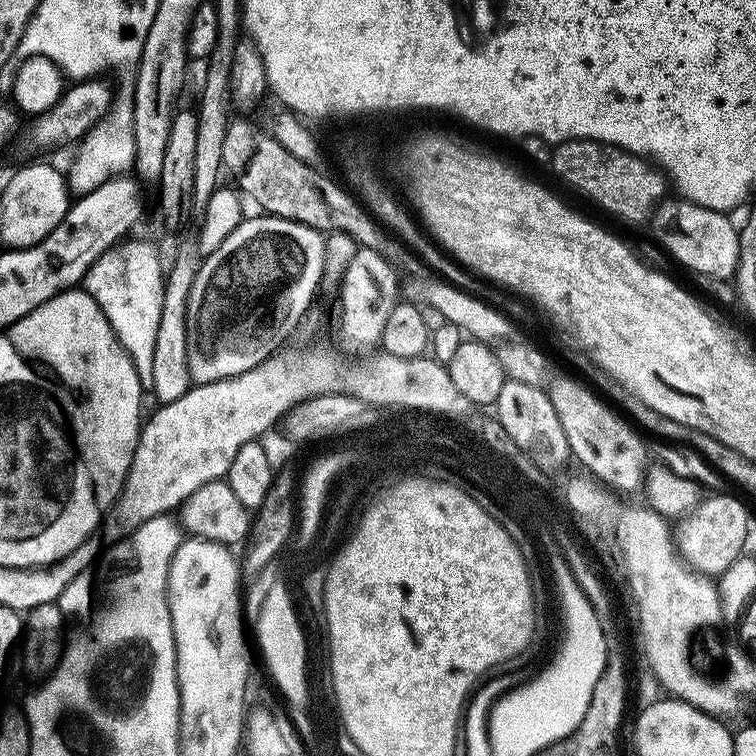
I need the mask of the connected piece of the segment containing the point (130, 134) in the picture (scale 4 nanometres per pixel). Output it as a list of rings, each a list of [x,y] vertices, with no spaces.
[[[113,103],[103,117],[83,133],[84,141],[72,160],[72,169],[67,169],[66,183],[73,193],[83,194],[94,191],[109,180],[119,177],[133,167],[136,162],[134,146],[134,126],[132,125],[131,103]]]

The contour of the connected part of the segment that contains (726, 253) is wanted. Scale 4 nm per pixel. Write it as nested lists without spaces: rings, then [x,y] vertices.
[[[665,198],[656,206],[654,215],[651,217],[652,232],[656,240],[681,264],[692,272],[697,272],[700,278],[714,280],[728,280],[736,275],[736,264],[740,261],[740,233],[737,225],[728,221],[729,217],[722,212],[715,212],[709,208],[703,208],[683,198]]]

